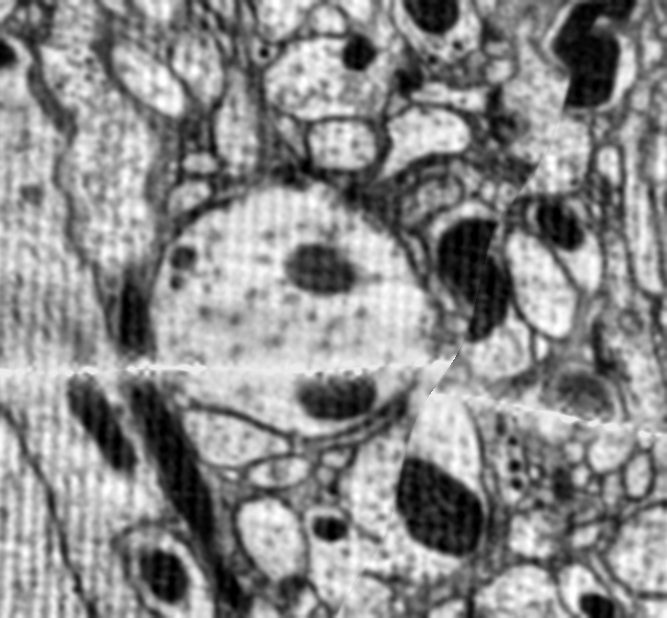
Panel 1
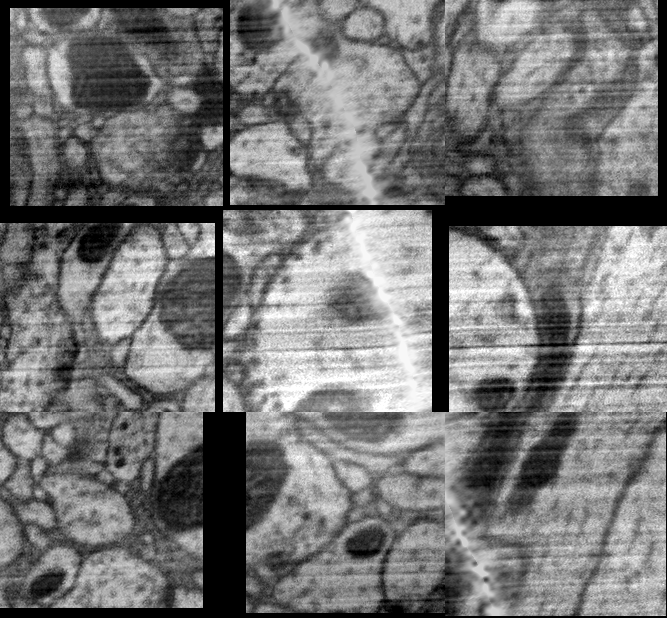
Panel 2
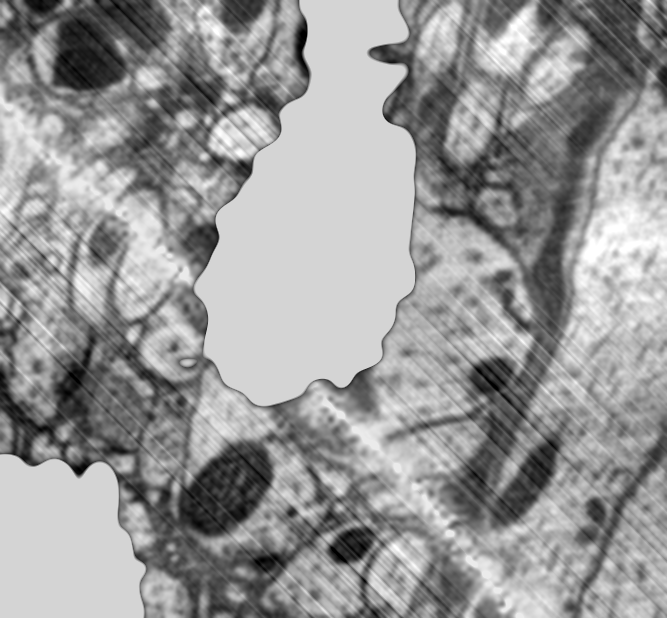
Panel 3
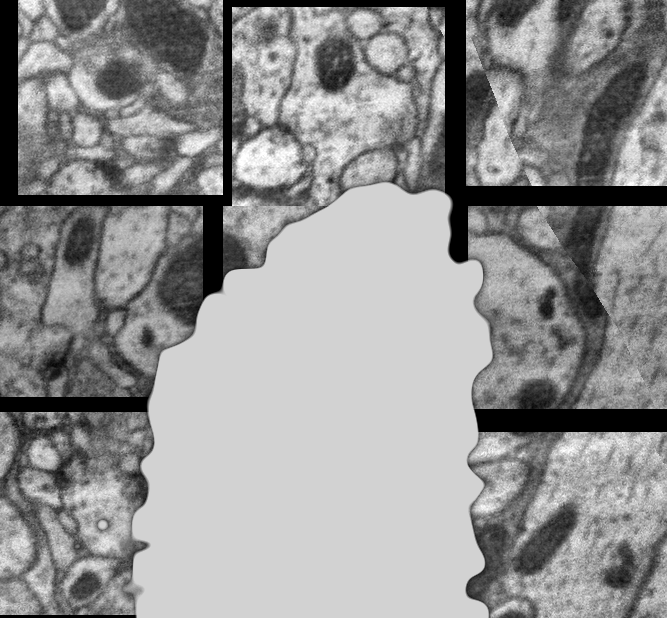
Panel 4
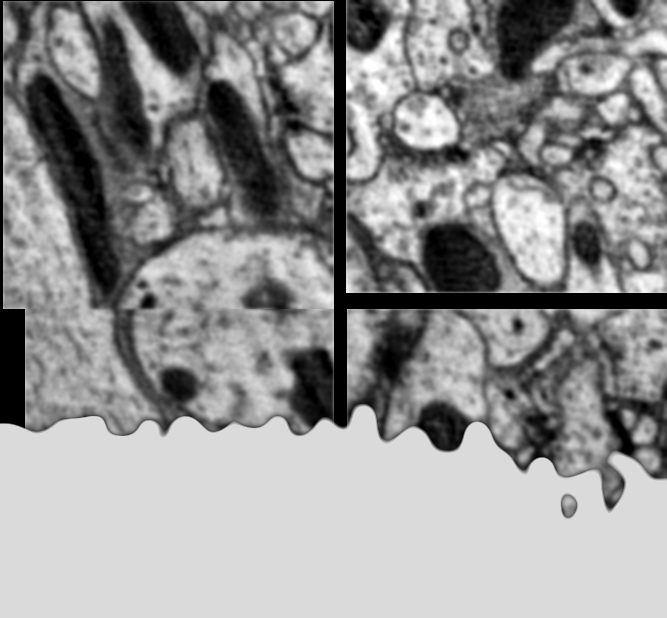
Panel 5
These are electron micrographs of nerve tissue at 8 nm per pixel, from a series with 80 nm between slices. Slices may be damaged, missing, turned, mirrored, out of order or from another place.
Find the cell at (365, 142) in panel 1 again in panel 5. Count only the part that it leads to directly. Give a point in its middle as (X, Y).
(315, 159)

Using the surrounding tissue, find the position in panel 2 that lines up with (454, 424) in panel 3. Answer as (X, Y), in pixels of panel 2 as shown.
(456, 424)

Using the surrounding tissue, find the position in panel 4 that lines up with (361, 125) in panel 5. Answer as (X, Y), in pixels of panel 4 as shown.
(333, 160)

